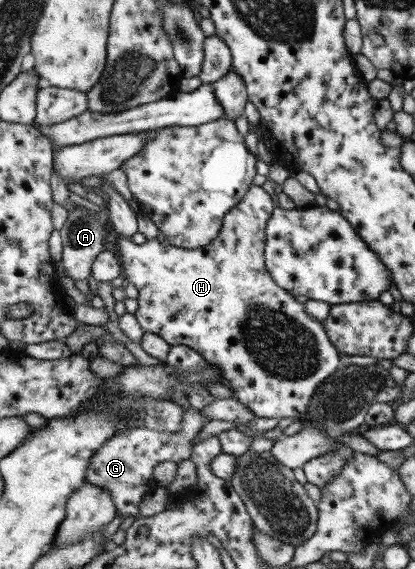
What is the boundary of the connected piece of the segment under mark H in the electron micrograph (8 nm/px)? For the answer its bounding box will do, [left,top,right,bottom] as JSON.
[114,186,341,419]

